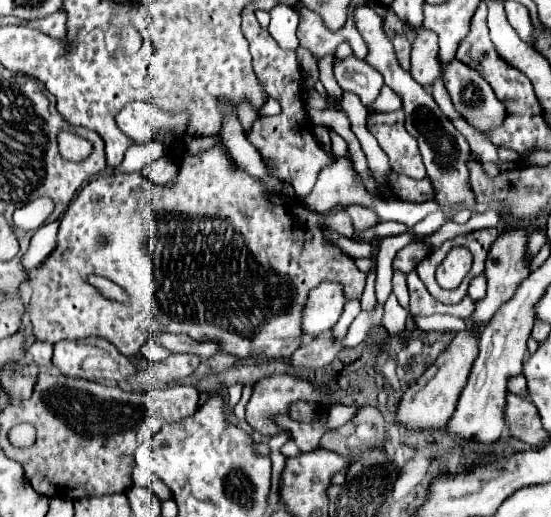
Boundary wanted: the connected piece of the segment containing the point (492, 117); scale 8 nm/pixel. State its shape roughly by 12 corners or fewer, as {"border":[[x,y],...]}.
{"border":[[459,60],[443,68],[443,82],[471,126],[497,128],[505,106],[493,88]]}

